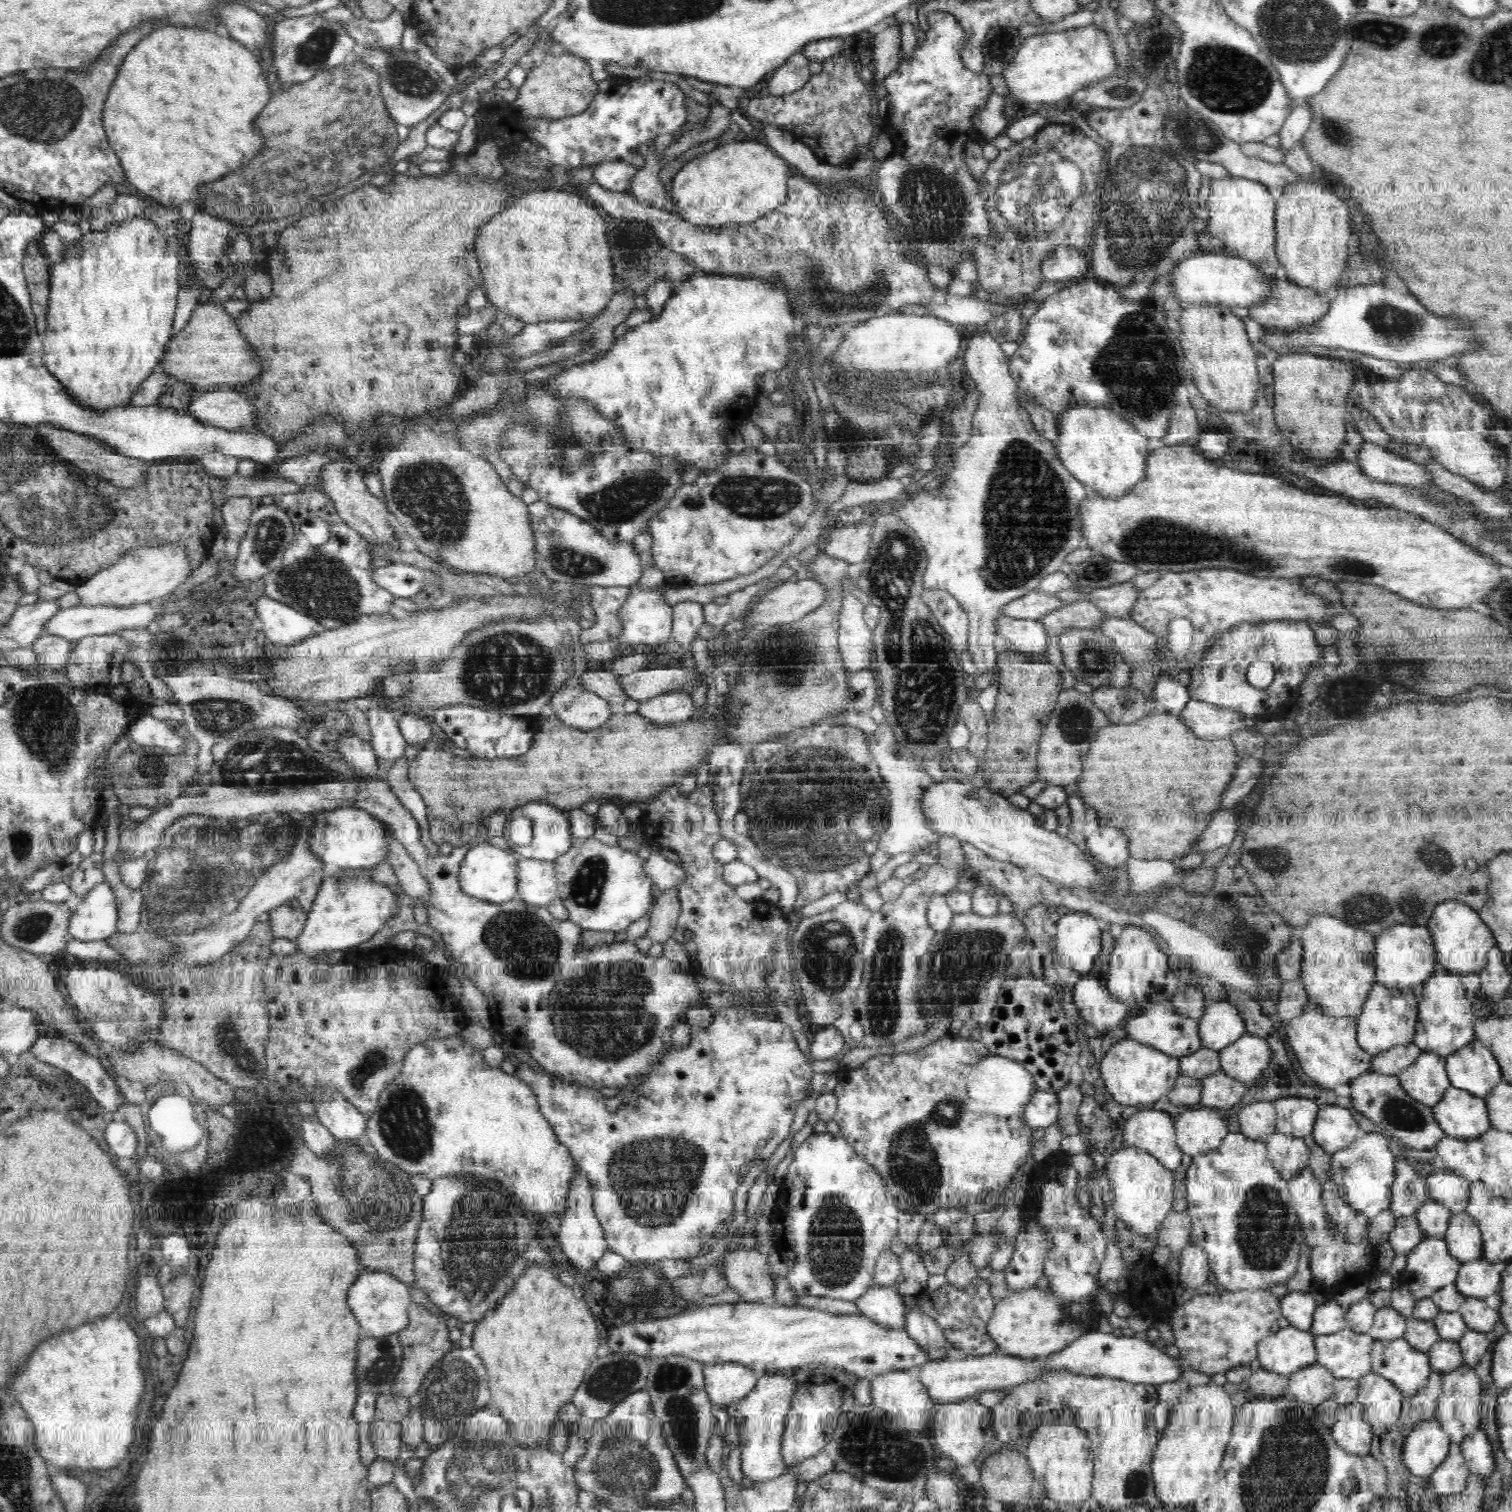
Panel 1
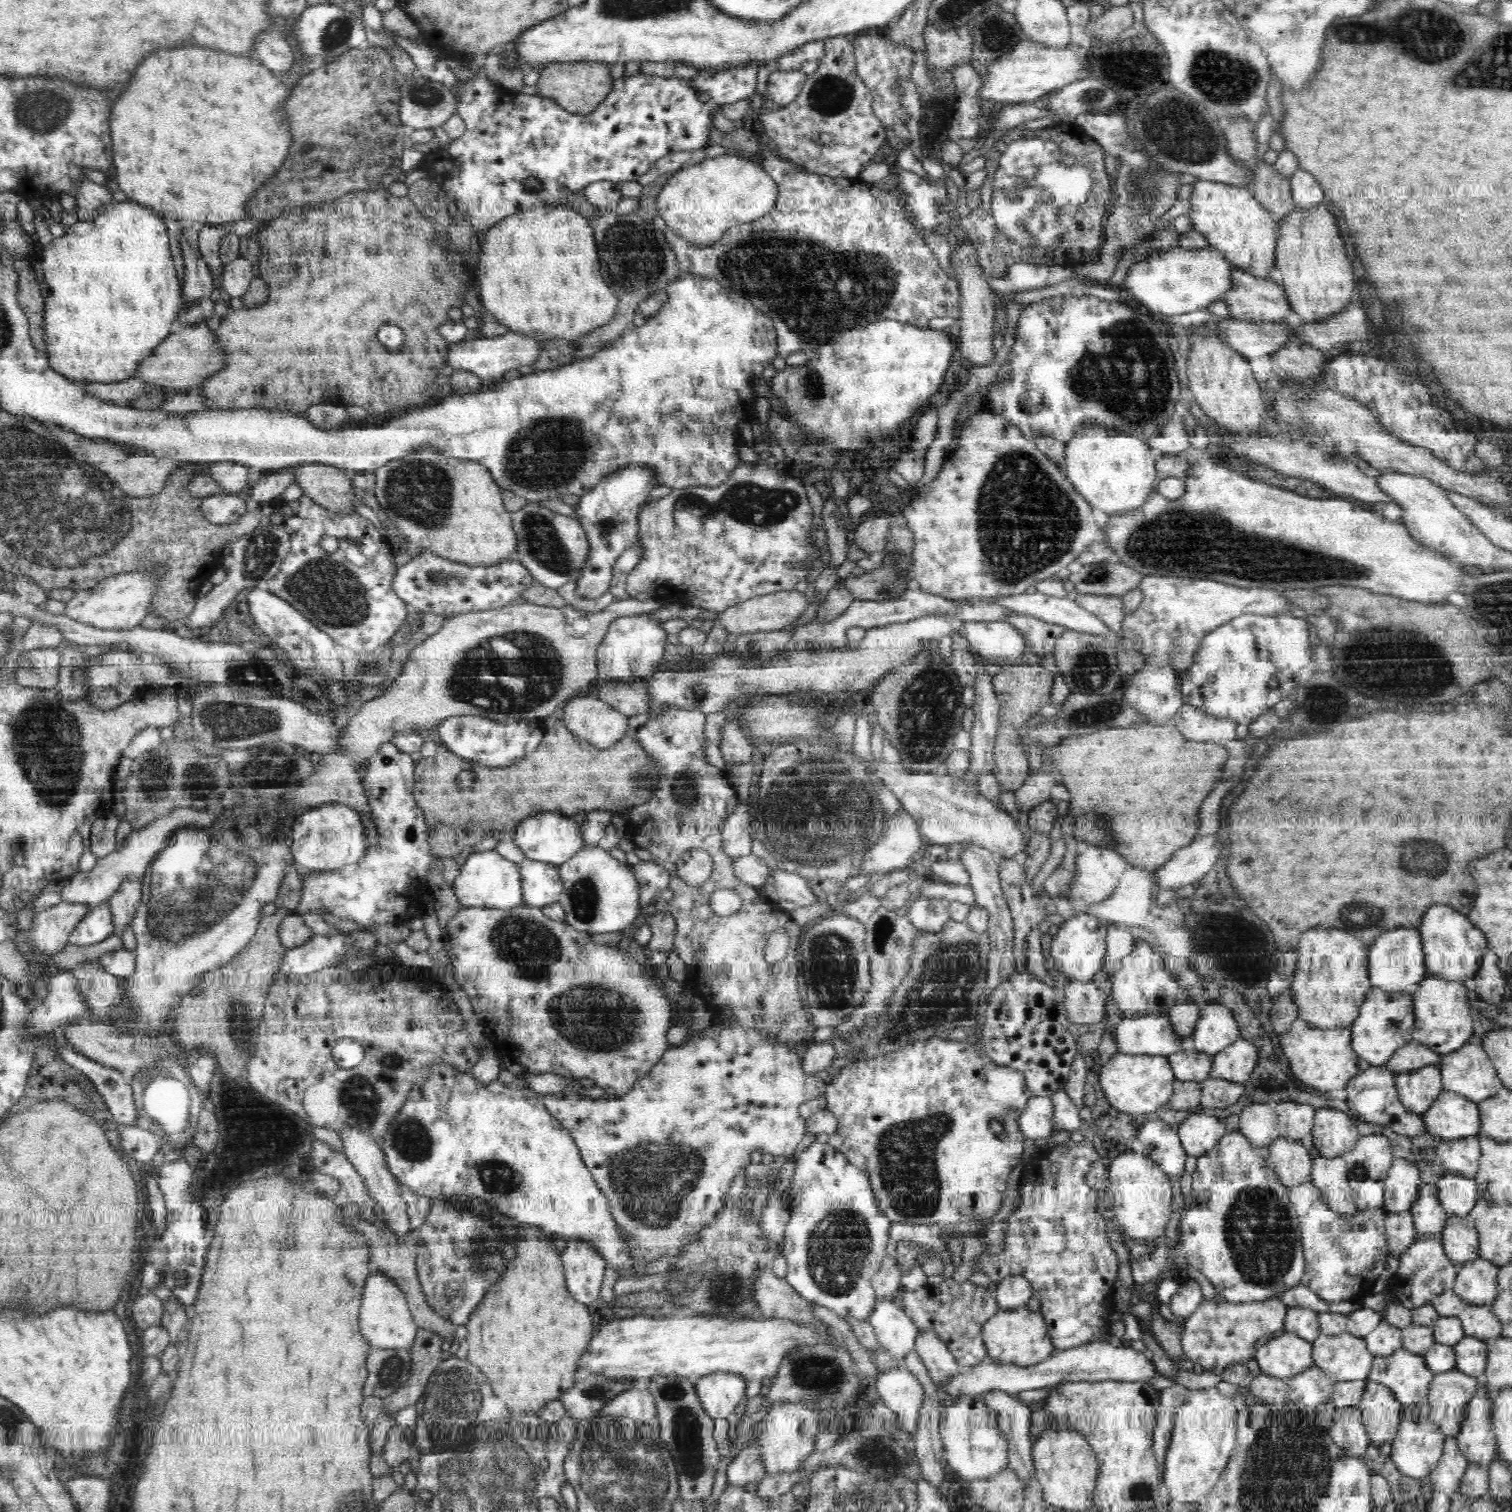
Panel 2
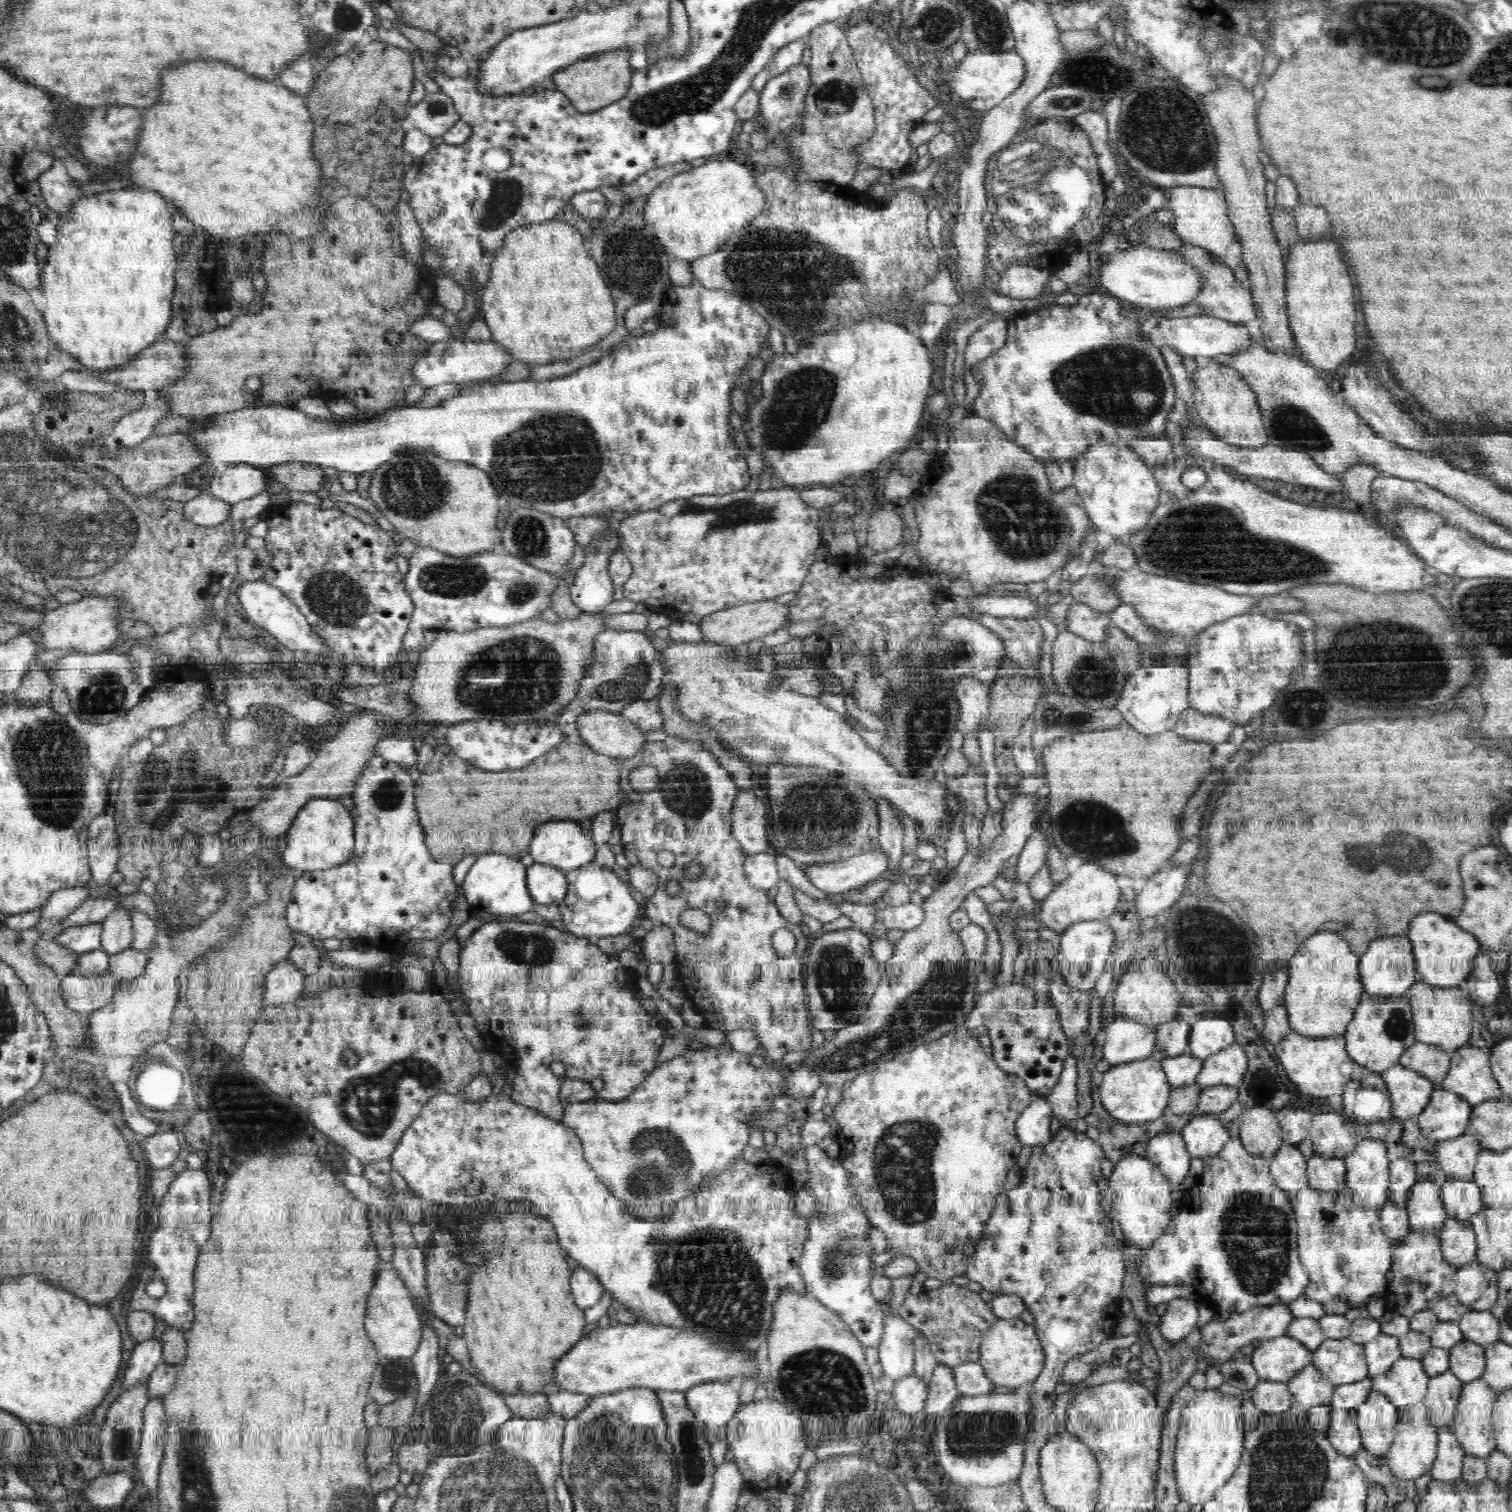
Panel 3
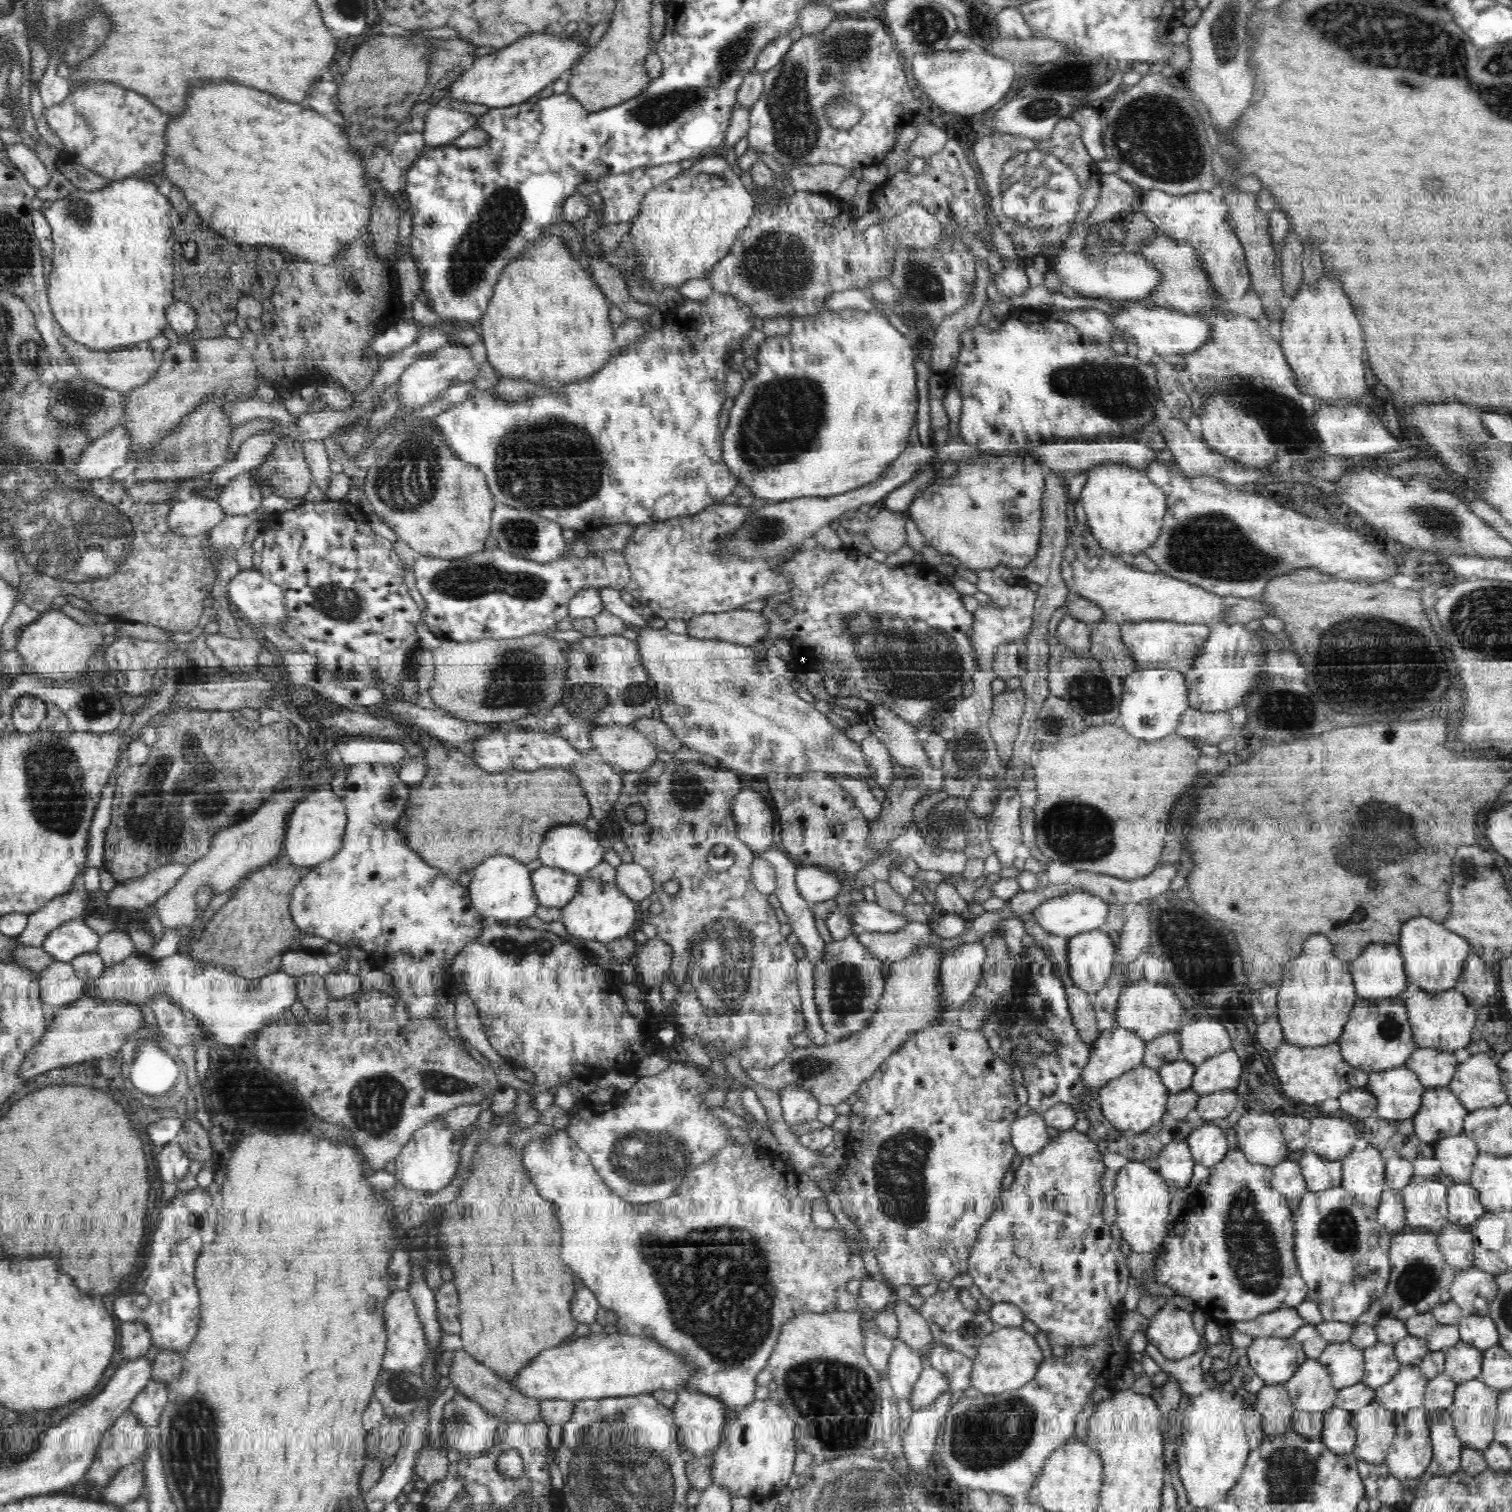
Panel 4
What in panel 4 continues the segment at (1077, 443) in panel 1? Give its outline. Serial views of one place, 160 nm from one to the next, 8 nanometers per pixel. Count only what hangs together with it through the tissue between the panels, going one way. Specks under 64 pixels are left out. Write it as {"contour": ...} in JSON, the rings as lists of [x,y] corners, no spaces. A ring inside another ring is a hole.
{"contour":[[[1106,462],[1090,467],[1085,476],[1081,503],[1088,529],[1102,548],[1112,556],[1127,558],[1142,553],[1158,540],[1167,513],[1167,495],[1149,479],[1145,469],[1128,463]]]}

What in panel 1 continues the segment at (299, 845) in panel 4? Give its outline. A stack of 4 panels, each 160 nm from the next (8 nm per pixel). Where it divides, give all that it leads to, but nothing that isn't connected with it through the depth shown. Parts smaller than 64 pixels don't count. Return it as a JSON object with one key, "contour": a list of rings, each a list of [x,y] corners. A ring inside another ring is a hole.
{"contour":[[[356,807],[337,808],[336,810],[318,813],[319,819],[313,826],[310,849],[325,862],[325,874],[333,868],[358,870],[372,868],[380,862],[388,860],[390,841],[388,829],[380,819],[369,812]]]}

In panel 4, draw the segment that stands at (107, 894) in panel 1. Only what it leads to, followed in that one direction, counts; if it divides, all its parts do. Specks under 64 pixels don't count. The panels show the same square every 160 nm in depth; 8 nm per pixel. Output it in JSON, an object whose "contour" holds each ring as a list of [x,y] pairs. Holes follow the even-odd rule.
{"contour":[[[83,918],[70,919],[48,933],[41,947],[54,961],[71,962],[76,956],[97,950],[100,937]]]}

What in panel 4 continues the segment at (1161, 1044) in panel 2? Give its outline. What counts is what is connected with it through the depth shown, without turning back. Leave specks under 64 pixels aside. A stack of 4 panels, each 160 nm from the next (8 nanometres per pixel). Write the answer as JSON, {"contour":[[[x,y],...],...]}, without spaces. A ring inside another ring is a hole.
{"contour":[[[1115,1026],[1112,1029],[1103,1030],[1097,1039],[1090,1044],[1090,1058],[1081,1072],[1085,1090],[1100,1090],[1111,1079],[1118,1078],[1126,1071],[1140,1066],[1146,1045],[1145,1039],[1134,1034],[1132,1030],[1126,1030],[1125,1027]]]}

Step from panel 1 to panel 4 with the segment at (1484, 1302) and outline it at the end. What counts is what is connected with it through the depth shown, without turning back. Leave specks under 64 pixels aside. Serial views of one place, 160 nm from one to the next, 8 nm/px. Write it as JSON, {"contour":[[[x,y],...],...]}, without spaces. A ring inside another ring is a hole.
{"contour":[[[1488,1313],[1468,1315],[1457,1325],[1459,1337],[1465,1344],[1474,1346],[1480,1351],[1499,1345],[1500,1334]]]}

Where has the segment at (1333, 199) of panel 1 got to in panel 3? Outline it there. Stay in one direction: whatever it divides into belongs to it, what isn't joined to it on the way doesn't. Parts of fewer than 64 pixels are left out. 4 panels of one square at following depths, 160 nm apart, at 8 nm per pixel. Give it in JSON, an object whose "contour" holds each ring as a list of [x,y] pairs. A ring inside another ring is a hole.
{"contour":[[[1330,240],[1320,242],[1294,242],[1290,250],[1285,254],[1286,276],[1286,304],[1290,329],[1293,331],[1294,342],[1297,343],[1298,352],[1292,356],[1298,356],[1303,362],[1312,365],[1323,374],[1336,370],[1342,366],[1342,362],[1348,362],[1356,356],[1356,306],[1354,306],[1354,288],[1352,278],[1348,274],[1348,268],[1342,262],[1342,256],[1338,254],[1338,246]]]}

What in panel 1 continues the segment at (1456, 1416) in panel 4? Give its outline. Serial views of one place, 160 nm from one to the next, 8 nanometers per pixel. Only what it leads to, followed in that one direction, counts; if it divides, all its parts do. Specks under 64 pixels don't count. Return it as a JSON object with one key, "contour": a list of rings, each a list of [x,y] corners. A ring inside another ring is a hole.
{"contour":[[[1482,1429],[1465,1436],[1460,1445],[1470,1473],[1484,1478],[1494,1474],[1496,1460],[1493,1457],[1493,1446]]]}

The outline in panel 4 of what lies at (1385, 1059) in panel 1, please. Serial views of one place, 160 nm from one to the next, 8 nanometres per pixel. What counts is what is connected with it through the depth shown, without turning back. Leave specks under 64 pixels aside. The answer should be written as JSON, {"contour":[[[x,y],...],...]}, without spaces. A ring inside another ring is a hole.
{"contour":[[[1418,1047],[1406,1059],[1404,1066],[1417,1074],[1418,1080],[1425,1088],[1446,1087],[1458,1066],[1455,1053],[1435,1049],[1434,1047]]]}

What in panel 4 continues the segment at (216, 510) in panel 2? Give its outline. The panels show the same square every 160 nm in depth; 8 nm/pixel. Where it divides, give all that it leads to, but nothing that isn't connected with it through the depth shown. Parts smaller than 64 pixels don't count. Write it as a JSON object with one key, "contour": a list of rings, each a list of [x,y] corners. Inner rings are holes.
{"contour":[[[196,492],[188,500],[171,503],[169,526],[180,536],[208,533],[224,520],[225,514],[218,500],[209,499]]]}

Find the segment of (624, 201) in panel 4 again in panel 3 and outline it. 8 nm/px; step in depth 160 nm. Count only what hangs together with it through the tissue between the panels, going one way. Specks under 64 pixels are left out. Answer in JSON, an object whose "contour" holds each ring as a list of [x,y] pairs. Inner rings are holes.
{"contour":[[[675,162],[674,164],[666,164],[658,166],[652,170],[648,170],[641,174],[636,181],[630,184],[622,184],[616,186],[625,194],[625,202],[630,203],[634,198],[642,196],[643,194],[651,193],[659,184],[662,184],[667,178],[671,176],[686,172],[693,168],[689,162]]]}

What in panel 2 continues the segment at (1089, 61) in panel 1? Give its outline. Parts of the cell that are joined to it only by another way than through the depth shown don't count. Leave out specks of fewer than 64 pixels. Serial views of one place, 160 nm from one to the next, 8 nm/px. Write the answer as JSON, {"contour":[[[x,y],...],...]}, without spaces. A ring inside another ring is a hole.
{"contour":[[[1021,40],[1009,54],[998,57],[986,66],[986,72],[981,75],[981,87],[978,96],[982,100],[996,102],[1030,102],[1048,92],[1054,92],[1075,80],[1082,80],[1088,70],[1086,52],[1078,46],[1064,48],[1049,46],[1046,43]]]}

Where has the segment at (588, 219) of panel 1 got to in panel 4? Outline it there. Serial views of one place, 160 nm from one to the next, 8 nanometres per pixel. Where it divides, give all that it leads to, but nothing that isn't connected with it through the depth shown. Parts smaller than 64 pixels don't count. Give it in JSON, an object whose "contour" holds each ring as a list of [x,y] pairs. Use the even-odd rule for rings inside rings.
{"contour":[[[544,234],[539,238],[532,239],[527,244],[528,246],[503,268],[503,272],[499,276],[499,282],[495,284],[494,295],[487,306],[487,312],[478,321],[481,330],[482,352],[485,354],[485,359],[489,362],[491,368],[497,372],[500,378],[525,378],[536,385],[540,385],[542,391],[546,389],[554,390],[554,388],[562,387],[568,382],[575,382],[576,379],[589,377],[594,371],[598,371],[600,367],[604,368],[606,366],[608,358],[613,354],[610,351],[610,342],[615,338],[615,330],[612,328],[609,318],[611,308],[598,284],[592,280],[591,274],[582,268],[579,260],[570,255],[570,251],[566,249],[566,244],[556,234]]]}

